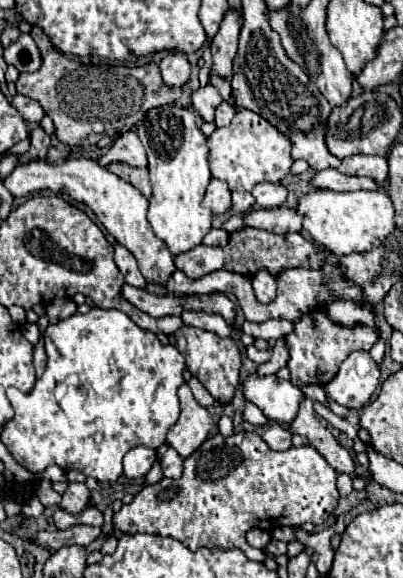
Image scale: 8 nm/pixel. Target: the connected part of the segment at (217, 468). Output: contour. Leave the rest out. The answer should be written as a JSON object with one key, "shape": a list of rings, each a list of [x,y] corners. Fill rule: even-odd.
{"shape":[[[220,433],[208,437],[200,449],[196,449],[188,459],[184,459],[184,473],[180,479],[162,479],[156,485],[146,485],[128,505],[122,505],[114,513],[114,529],[120,533],[154,533],[162,537],[174,537],[190,551],[200,547],[206,549],[242,549],[252,561],[264,561],[264,553],[254,549],[246,541],[248,529],[270,529],[282,525],[302,525],[306,521],[322,525],[338,505],[336,471],[326,463],[326,459],[312,447],[300,445],[286,451],[270,449],[256,433],[234,433],[224,437]]]}

